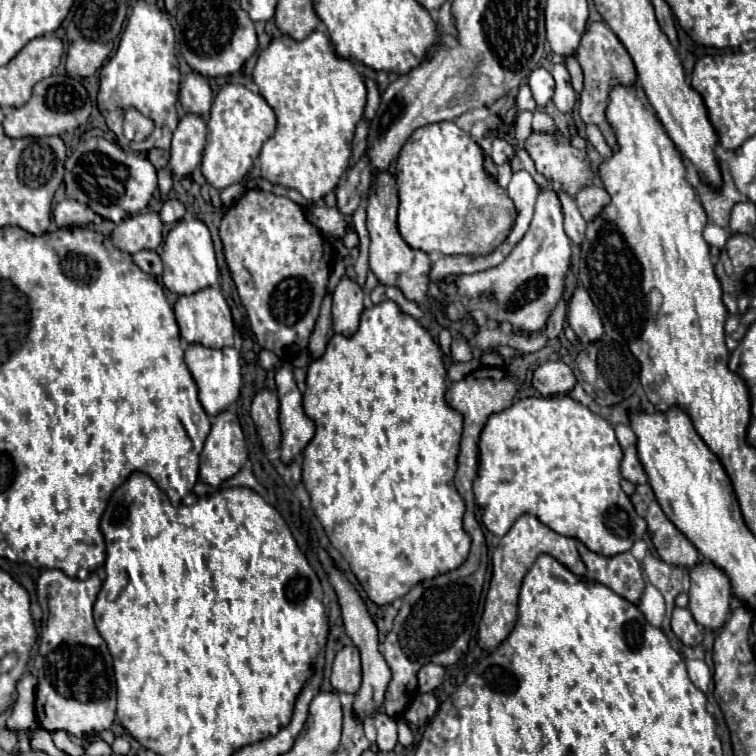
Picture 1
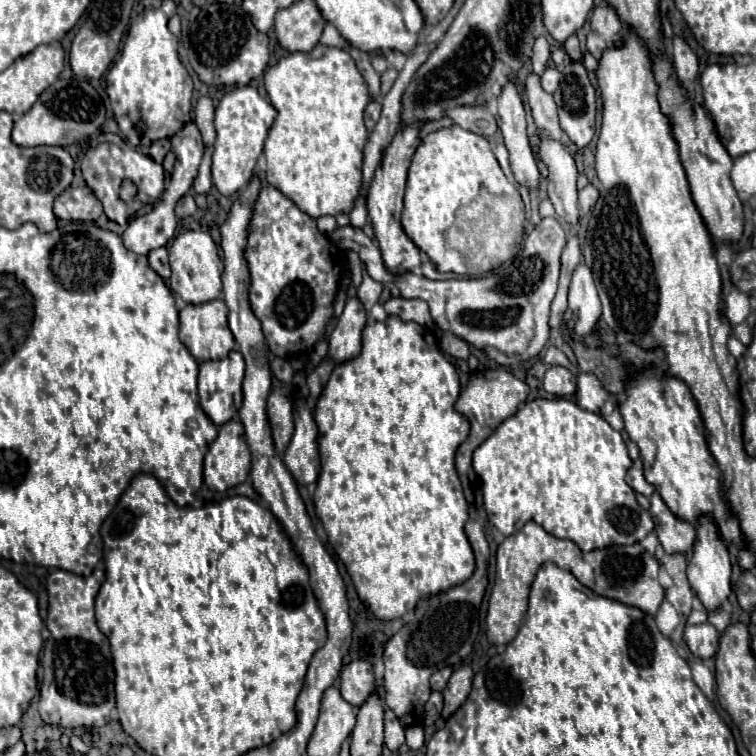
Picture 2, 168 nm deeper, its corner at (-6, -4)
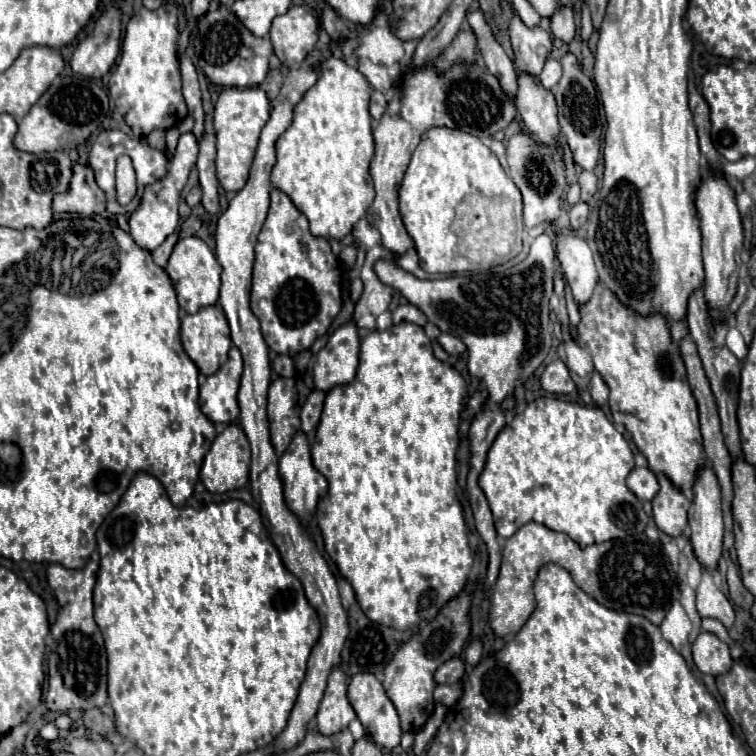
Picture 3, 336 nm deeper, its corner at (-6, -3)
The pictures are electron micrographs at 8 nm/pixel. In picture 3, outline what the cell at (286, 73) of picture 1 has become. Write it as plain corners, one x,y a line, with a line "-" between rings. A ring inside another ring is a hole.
340,57
324,59
320,71
322,75
316,85
304,95
300,105
296,105
292,125
280,135
276,143
278,161
272,169
272,185
284,191
296,209
306,215
310,221
310,233
314,237
340,241
352,231
352,227
374,201
372,179
368,173
370,161
374,157
372,117
368,113
372,87
356,67
348,67

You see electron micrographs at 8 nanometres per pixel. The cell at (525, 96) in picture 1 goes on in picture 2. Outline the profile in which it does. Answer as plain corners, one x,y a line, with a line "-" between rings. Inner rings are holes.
540,36
536,40
536,46
534,46
534,56
532,56
532,72
536,76
542,76
542,72
546,70
548,66
548,60
550,60
550,48
548,48
548,42
544,36

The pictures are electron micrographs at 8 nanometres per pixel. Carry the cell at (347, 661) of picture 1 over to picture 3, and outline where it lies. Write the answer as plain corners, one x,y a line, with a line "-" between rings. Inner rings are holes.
358,673
350,679
348,699
364,725
368,737
386,749
394,749
400,745
400,719
386,697
382,683
372,673

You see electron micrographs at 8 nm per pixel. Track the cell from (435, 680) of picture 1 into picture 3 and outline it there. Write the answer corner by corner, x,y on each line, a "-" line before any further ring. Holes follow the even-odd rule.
454,657
454,659
450,659
450,661
446,661
438,671
436,671
436,683
448,683
448,685
454,685
454,683
458,683
460,679
462,679
462,675
464,675
464,661
462,659
458,659
458,657

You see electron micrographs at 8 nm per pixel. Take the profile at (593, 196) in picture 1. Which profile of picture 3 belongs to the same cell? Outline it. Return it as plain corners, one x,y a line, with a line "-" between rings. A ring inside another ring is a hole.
582,171
580,177
578,177
578,183
580,183
580,187
582,187
582,201
590,201
592,195
596,193
596,189
598,189
598,179
596,179
596,175
590,173
590,171

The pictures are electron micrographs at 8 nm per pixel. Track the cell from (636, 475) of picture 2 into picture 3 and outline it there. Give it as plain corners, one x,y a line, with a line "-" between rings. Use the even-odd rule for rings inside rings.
634,449
634,455
636,455
636,467
634,471
628,475
626,483
628,483
628,489
640,499
640,501
652,501
658,493
658,481
654,477
654,473
648,469
648,461
646,457

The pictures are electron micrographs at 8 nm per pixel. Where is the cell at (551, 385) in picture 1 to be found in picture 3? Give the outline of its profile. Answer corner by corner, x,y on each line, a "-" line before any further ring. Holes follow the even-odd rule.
554,359
552,363
546,365
546,369
540,375
540,383
542,389
546,389
548,393
558,393
558,395
568,395
576,389
570,371
562,359

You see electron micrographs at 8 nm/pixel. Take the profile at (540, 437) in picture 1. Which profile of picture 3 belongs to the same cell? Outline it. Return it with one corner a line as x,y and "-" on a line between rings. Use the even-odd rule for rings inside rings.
538,397
498,433
488,451
478,484
490,503
496,533
500,537
508,539
520,525
538,521
552,531
566,533
584,549
592,543
624,539
644,531
648,515
644,513
640,499
626,487
626,477
632,469
634,455
628,441
616,431
600,407

